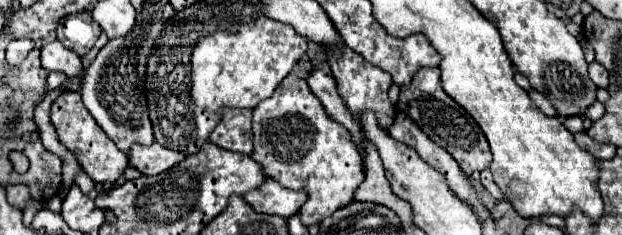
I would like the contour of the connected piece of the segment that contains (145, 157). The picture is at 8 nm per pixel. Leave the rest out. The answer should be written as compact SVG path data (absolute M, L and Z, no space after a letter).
M154 142L152 146L134 146L128 152L128 160L130 166L140 170L144 176L156 176L162 174L166 170L170 170L174 164L182 162L186 156L182 152L174 152L168 150L164 146L160 146L158 142Z

